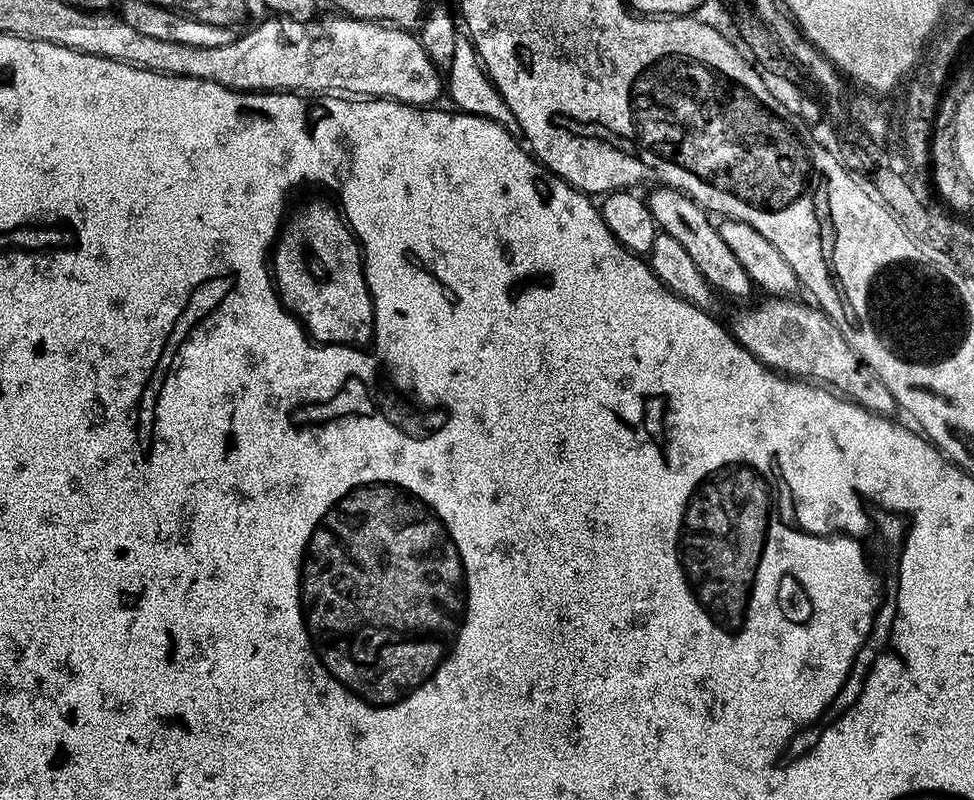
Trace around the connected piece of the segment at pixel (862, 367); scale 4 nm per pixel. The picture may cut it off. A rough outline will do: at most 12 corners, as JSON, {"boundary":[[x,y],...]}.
{"boundary":[[769,295],[730,331],[773,372],[877,414],[882,378],[815,303]]}

